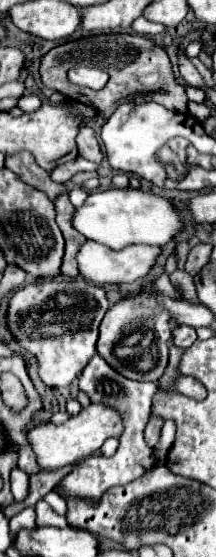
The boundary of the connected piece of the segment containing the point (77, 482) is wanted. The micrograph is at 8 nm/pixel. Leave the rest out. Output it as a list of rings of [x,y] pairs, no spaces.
[[[94,356],[86,370],[82,370],[80,376],[80,390],[88,394],[88,398],[96,404],[104,404],[112,410],[116,410],[122,416],[124,422],[124,432],[120,436],[120,446],[114,456],[88,456],[82,462],[74,464],[74,470],[66,474],[56,488],[60,490],[62,498],[80,498],[80,500],[90,500],[94,504],[100,502],[102,494],[110,490],[110,486],[124,486],[134,482],[138,476],[144,476],[144,472],[152,470],[156,464],[156,454],[154,448],[150,448],[144,440],[144,410],[150,410],[152,406],[152,396],[158,390],[158,382],[136,382],[130,380],[122,374],[118,374],[114,368],[108,366],[102,356]]]

